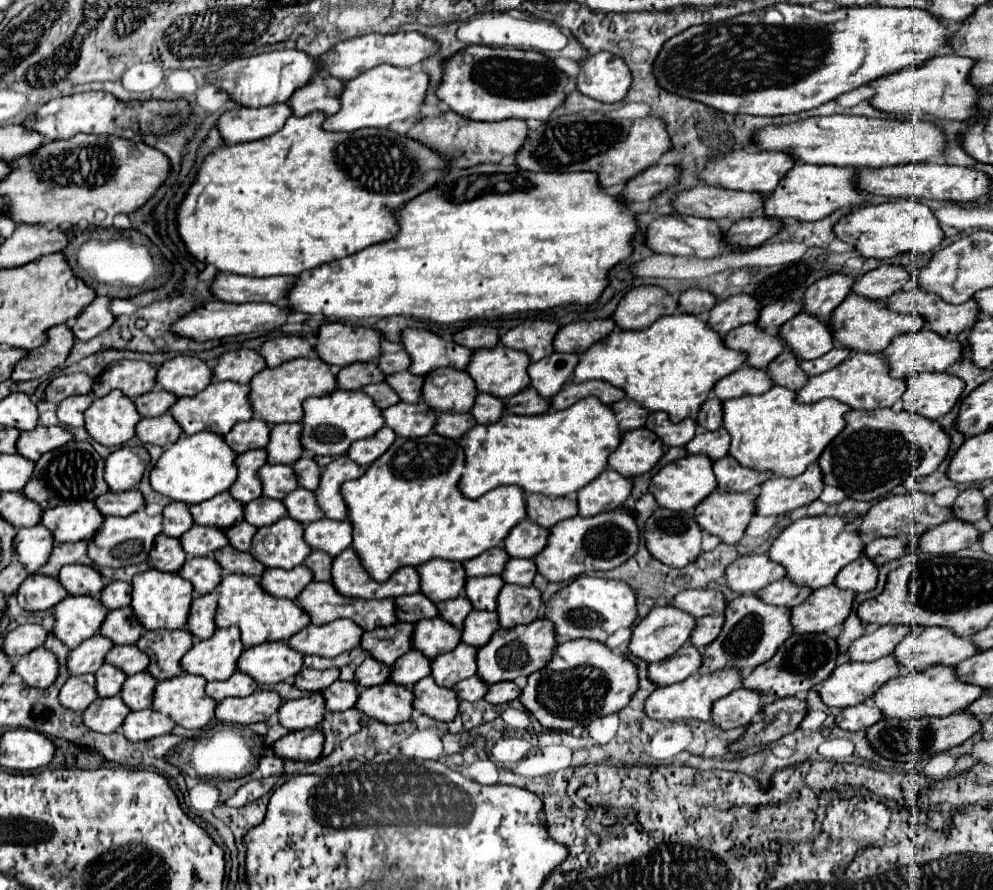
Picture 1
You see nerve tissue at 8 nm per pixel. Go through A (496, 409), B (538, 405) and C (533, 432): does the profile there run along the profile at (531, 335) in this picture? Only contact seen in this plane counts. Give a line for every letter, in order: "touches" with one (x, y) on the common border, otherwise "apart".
A: apart
B: apart
C: apart

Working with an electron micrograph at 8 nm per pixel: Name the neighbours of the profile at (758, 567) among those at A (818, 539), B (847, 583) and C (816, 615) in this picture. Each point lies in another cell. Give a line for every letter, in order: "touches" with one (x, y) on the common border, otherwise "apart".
A: touches (776, 562)
B: apart
C: apart

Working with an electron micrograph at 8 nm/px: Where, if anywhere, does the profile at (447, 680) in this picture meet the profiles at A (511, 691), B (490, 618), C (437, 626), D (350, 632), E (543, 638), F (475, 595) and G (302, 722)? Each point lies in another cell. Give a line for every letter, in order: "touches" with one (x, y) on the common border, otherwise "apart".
A: apart
B: touches (470, 644)
C: touches (446, 651)
D: apart
E: touches (475, 661)
F: apart
G: apart

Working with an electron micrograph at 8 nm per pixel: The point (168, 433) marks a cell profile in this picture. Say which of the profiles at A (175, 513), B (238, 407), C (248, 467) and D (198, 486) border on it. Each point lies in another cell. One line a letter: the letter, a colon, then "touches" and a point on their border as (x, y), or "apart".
A: apart
B: touches (176, 422)
C: apart
D: touches (173, 443)

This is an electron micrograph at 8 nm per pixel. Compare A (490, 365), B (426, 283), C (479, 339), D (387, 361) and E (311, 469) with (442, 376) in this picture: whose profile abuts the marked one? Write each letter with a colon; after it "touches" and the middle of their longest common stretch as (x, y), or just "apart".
A: touches (472, 381)
B: apart
C: apart
D: apart
E: apart

